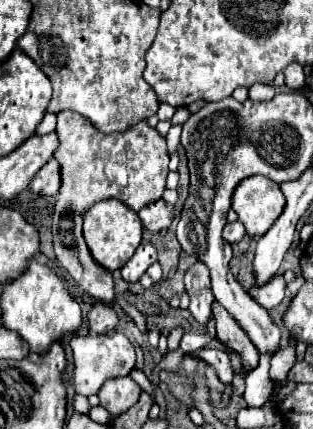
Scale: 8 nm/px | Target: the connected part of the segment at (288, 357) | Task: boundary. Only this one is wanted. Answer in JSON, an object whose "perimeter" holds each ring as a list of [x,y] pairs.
{"perimeter":[[[289,338],[289,346],[285,350],[279,350],[273,358],[271,358],[271,370],[269,376],[273,382],[283,382],[287,380],[289,370],[293,368],[293,364],[297,362],[297,352],[295,352],[295,342],[293,338]]]}

